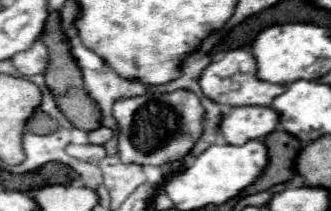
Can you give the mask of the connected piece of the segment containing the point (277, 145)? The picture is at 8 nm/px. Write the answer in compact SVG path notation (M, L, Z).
M276 129L274 133L266 135L262 143L268 149L268 165L264 173L250 187L246 187L240 195L252 195L252 193L266 191L294 177L294 173L290 173L290 161L294 161L294 153L298 153L300 141L290 137L288 133L282 133L282 129Z

